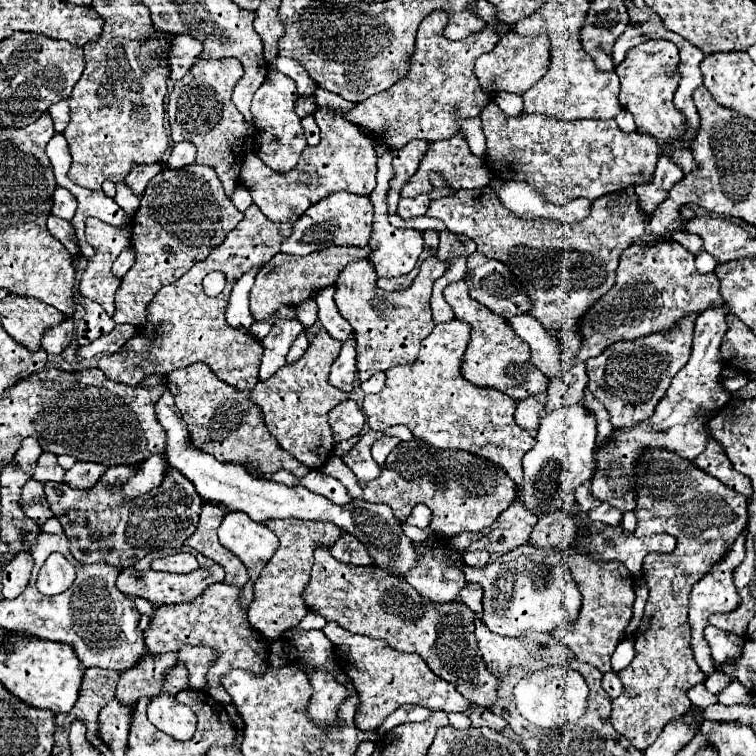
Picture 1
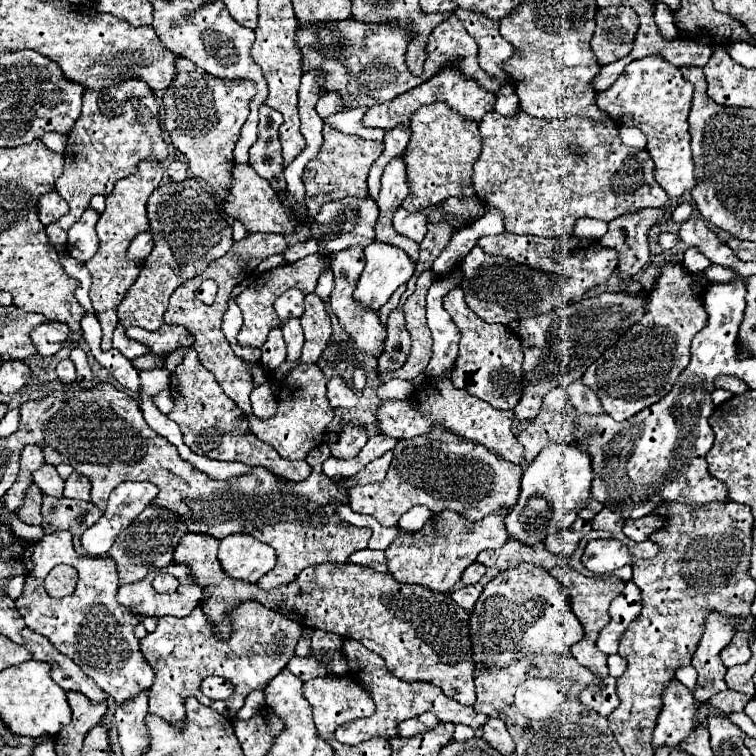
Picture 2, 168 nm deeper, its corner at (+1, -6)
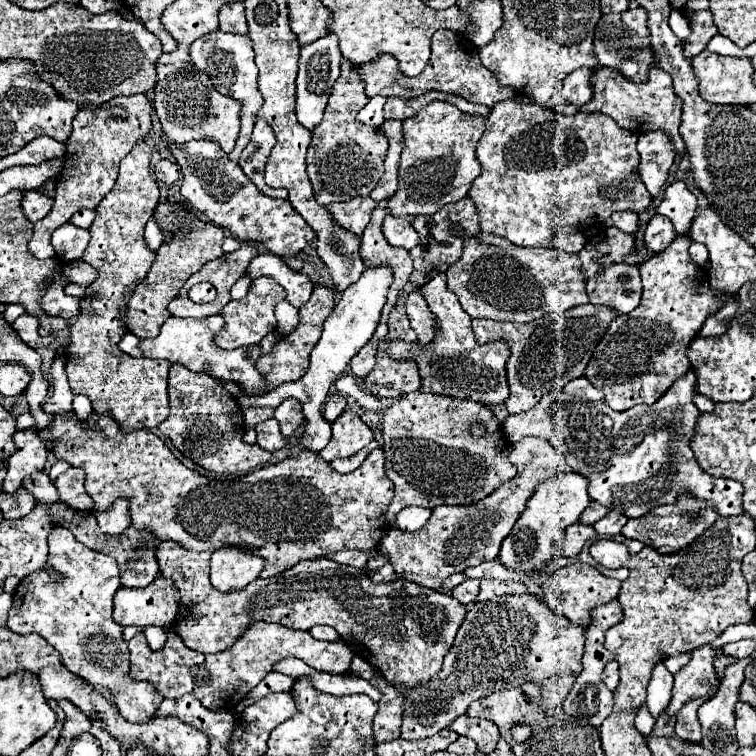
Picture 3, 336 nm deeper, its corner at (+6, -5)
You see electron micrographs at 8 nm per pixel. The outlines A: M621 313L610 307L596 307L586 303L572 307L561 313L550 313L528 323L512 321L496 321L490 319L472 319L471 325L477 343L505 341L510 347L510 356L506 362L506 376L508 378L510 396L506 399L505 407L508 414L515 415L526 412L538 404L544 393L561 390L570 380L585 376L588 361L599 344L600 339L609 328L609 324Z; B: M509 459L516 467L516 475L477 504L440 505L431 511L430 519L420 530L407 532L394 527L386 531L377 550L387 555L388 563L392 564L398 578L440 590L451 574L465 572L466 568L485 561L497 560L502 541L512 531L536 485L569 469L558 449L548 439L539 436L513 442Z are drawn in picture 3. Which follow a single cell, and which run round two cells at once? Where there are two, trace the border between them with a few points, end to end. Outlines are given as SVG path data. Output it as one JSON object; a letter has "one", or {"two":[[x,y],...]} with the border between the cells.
{"A":"one","B":"one"}

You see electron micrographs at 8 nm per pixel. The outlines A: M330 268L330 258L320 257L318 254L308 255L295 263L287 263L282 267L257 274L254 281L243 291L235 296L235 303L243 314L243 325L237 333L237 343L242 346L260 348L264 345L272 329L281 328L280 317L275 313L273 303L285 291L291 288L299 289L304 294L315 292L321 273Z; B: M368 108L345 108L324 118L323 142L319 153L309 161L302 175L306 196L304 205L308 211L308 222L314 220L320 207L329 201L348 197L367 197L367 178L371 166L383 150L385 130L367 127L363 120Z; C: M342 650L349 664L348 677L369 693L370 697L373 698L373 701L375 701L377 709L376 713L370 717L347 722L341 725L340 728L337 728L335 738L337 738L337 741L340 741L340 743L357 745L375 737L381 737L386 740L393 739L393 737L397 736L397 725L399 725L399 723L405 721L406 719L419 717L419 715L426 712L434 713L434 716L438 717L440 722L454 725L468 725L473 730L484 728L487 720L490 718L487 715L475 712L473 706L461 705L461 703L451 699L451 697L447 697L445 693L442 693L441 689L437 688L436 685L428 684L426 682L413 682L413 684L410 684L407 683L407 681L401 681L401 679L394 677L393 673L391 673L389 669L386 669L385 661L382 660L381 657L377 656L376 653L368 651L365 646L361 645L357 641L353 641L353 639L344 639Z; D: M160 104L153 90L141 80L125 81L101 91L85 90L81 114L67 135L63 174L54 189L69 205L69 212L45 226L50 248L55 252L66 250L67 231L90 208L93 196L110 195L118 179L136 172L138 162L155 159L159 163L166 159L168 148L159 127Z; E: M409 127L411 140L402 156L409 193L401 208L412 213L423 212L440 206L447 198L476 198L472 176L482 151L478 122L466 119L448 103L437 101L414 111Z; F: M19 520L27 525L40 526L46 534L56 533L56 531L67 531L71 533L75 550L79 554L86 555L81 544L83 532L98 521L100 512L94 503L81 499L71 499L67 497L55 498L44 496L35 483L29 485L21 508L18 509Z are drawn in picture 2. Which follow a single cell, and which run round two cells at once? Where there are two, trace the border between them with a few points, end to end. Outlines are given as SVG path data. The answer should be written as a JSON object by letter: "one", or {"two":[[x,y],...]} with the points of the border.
{"A":"one","B":{"two":[[326,124],[329,123],[340,131],[356,136],[383,141]]},"C":"one","D":"one","E":"one","F":{"two":[[43,495],[40,504],[40,515],[42,517],[40,526]]}}

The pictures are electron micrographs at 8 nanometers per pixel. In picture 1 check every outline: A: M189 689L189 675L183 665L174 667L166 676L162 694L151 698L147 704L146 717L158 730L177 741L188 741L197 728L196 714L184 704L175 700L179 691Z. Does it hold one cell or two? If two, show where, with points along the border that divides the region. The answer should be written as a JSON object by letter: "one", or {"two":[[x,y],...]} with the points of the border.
{"A":"one"}

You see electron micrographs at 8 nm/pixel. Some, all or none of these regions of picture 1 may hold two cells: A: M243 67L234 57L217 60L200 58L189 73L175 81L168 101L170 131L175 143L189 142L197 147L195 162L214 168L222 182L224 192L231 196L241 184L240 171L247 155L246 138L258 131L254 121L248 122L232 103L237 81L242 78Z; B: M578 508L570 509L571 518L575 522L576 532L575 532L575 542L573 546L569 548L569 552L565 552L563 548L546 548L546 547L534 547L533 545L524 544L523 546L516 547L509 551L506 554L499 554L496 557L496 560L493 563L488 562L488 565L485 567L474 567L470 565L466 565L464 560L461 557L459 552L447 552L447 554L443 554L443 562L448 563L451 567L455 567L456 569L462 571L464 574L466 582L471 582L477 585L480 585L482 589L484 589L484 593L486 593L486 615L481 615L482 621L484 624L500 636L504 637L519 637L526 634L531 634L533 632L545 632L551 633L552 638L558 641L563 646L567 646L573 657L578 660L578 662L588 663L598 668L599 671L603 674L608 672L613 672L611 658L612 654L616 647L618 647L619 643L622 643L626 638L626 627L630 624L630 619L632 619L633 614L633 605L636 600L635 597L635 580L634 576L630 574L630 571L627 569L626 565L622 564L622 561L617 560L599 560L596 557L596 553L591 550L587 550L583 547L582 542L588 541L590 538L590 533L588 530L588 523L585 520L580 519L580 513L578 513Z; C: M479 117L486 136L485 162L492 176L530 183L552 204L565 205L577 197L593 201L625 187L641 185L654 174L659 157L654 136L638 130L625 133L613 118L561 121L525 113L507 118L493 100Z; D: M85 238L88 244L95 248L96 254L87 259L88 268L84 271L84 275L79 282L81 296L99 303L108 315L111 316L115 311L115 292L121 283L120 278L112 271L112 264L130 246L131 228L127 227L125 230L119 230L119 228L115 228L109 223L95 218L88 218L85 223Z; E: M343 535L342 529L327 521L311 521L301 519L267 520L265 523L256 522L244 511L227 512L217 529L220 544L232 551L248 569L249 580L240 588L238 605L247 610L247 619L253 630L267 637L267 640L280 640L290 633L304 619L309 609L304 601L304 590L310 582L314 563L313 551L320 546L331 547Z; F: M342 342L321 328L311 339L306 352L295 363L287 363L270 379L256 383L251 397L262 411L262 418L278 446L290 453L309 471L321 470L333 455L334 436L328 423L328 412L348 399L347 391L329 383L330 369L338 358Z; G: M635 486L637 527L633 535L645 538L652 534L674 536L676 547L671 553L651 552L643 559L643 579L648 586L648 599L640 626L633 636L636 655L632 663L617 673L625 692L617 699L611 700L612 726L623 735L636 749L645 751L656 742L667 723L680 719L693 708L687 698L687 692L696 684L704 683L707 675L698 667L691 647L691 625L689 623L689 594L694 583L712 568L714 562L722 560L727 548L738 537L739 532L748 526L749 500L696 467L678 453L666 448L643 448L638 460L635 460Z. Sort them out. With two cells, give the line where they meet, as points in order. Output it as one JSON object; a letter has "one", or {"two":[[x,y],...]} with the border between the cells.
{"A":"one","B":{"two":[[566,553],[565,565],[581,595],[579,611],[572,622],[559,625],[550,632]]},"C":"one","D":"one","E":{"two":[[264,524],[277,537],[278,546],[263,565],[253,583],[253,598],[247,609]]},"F":"one","G":"one"}

